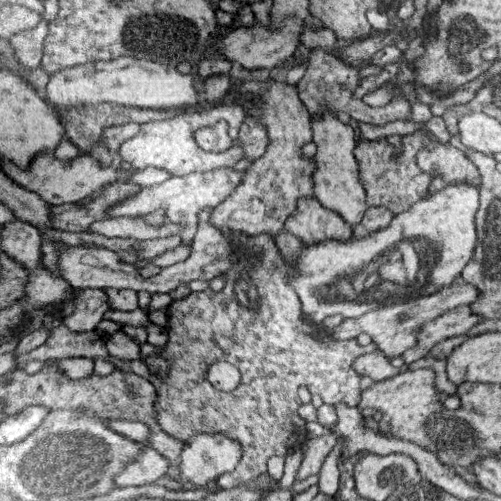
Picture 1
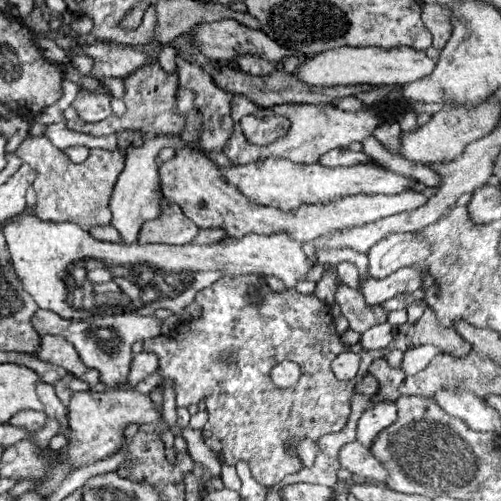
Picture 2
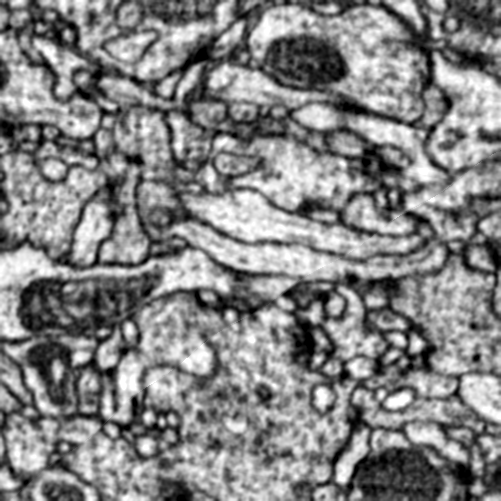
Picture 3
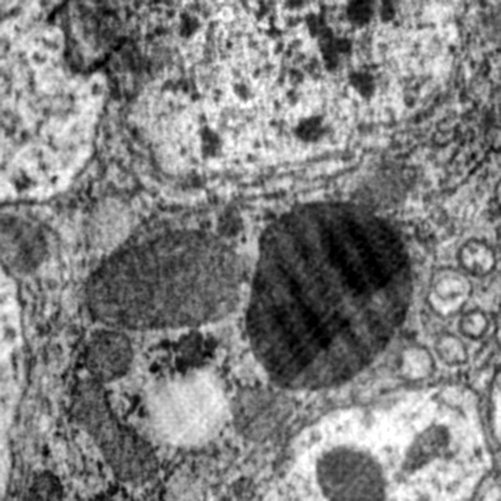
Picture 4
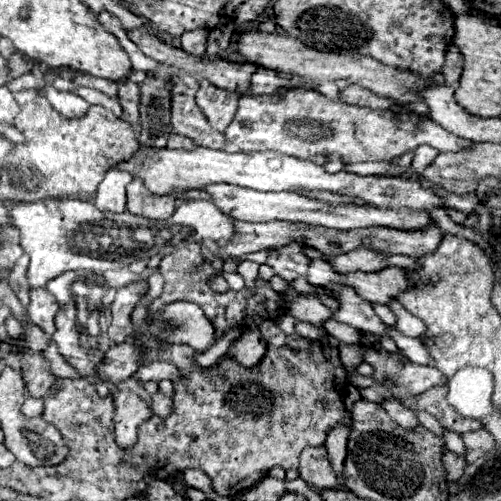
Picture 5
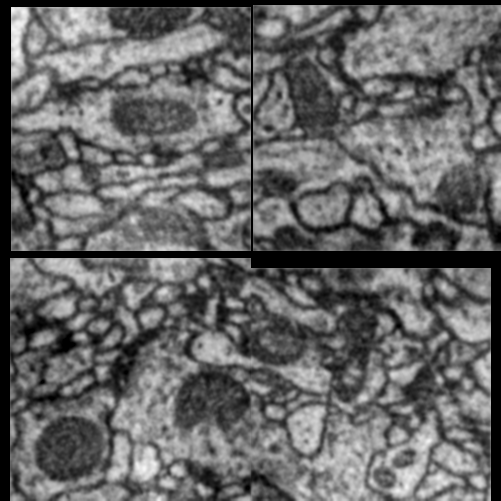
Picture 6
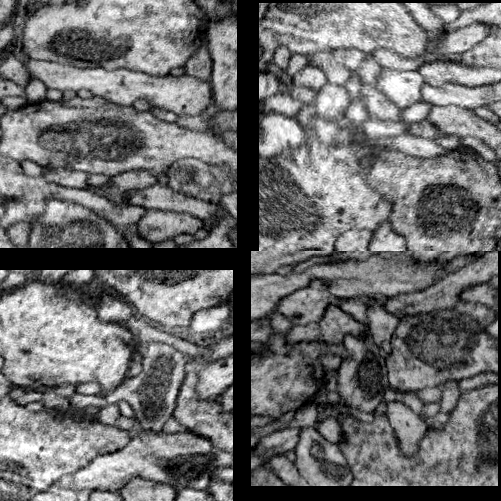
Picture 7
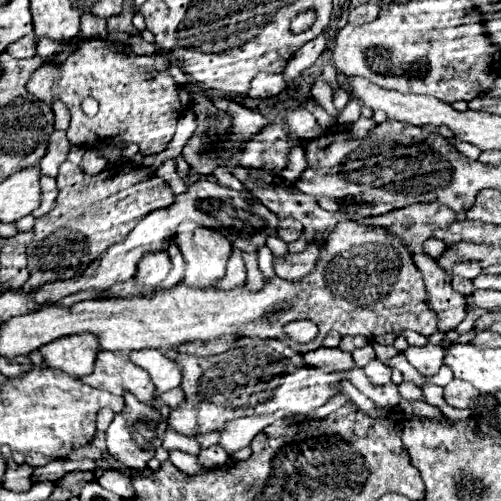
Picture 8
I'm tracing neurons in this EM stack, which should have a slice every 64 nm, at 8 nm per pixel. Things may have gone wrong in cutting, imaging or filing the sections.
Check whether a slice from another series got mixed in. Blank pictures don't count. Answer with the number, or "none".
4

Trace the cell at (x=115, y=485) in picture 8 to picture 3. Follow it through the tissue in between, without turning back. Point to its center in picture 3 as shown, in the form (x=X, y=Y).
(x=1, y=481)

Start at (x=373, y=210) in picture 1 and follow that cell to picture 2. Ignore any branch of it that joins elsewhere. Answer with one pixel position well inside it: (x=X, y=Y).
(x=107, y=233)

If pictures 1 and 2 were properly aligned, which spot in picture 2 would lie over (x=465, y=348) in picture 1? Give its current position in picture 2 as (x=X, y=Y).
(x=40, y=376)

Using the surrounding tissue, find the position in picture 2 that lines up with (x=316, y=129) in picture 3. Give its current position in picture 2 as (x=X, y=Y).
(x=334, y=85)

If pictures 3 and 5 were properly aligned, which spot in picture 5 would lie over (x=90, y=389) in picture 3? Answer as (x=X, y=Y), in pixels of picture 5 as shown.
(x=119, y=322)

